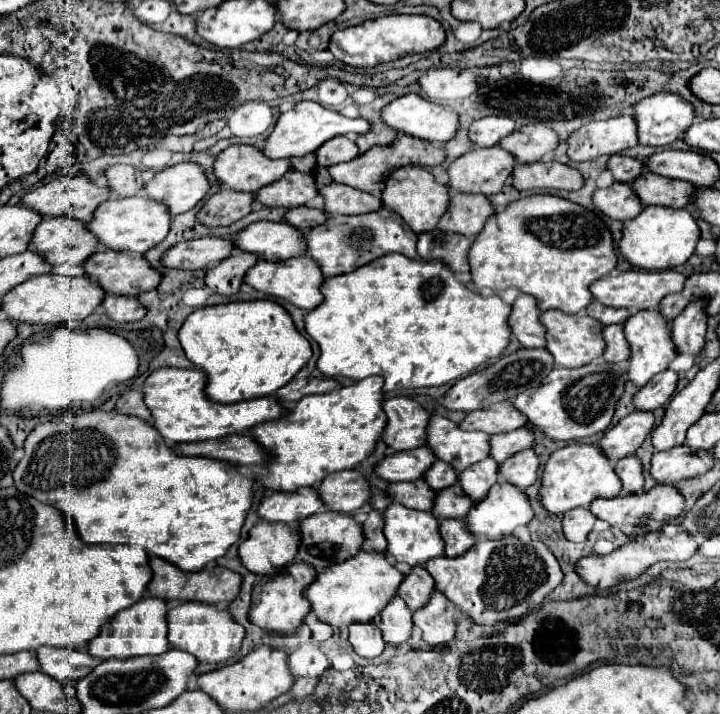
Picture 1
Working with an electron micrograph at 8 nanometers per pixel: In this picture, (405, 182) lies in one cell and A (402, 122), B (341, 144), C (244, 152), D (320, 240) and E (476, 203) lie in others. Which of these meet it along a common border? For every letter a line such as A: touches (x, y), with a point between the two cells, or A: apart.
A: apart
B: apart
C: apart
D: touches (401, 218)
E: touches (446, 210)

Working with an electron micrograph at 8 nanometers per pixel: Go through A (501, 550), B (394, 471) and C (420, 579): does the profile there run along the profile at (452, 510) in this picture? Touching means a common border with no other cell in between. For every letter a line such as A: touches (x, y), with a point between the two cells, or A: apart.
A: apart
B: apart
C: apart

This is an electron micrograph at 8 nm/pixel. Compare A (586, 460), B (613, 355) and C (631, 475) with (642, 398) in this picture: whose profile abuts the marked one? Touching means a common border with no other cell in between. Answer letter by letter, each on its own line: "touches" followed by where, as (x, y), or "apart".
A: apart
B: apart
C: apart

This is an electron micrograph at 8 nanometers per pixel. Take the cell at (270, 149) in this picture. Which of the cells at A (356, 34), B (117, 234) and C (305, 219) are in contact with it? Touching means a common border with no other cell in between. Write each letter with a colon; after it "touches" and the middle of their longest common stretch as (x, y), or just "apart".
A: apart
B: apart
C: apart

